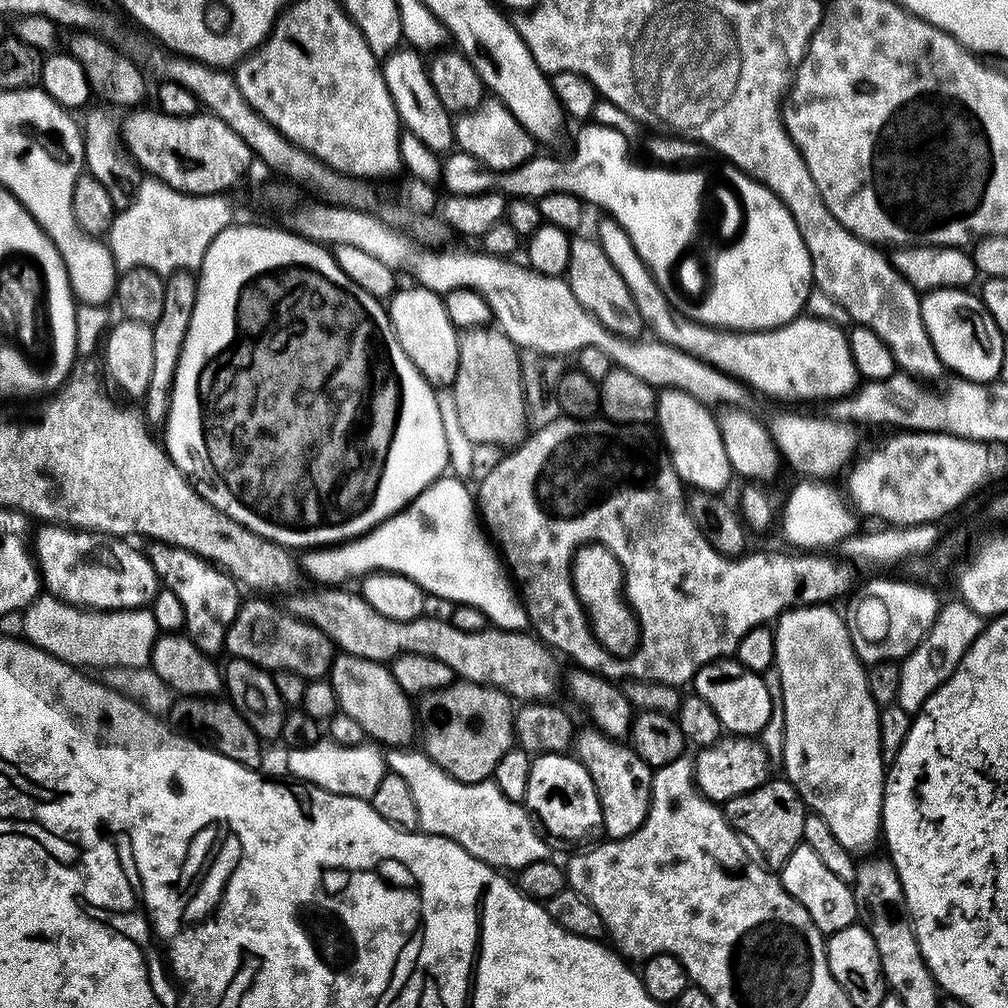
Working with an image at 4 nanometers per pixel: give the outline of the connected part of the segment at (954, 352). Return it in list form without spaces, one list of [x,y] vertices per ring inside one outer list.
[[[962,288],[927,291],[921,297],[918,311],[922,314],[926,334],[930,334],[930,342],[934,342],[934,355],[941,359],[943,367],[956,372],[952,374],[959,379],[986,384],[1001,375],[1006,336],[998,330],[982,300],[970,292]]]

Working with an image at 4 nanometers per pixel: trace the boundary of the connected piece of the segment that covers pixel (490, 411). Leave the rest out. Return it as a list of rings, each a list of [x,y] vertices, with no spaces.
[[[496,326],[469,328],[461,331],[459,337],[458,374],[450,391],[454,406],[458,406],[461,437],[473,445],[519,445],[526,435],[521,349]]]

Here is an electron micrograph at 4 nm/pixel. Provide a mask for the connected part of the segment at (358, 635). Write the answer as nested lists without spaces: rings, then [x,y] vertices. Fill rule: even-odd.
[[[320,586],[317,592],[300,592],[296,590],[287,597],[286,610],[291,616],[297,616],[302,622],[313,624],[326,638],[332,640],[333,645],[341,653],[367,660],[392,662],[398,656],[408,654],[426,655],[427,658],[437,659],[455,673],[461,681],[470,684],[487,684],[500,688],[513,698],[524,702],[544,702],[556,692],[556,660],[557,657],[546,647],[543,640],[527,631],[505,632],[503,630],[485,630],[483,632],[467,632],[458,630],[447,619],[435,620],[431,614],[414,618],[410,622],[394,622],[394,618],[386,618],[378,614],[366,598],[362,598],[359,591],[347,592],[344,586]]]

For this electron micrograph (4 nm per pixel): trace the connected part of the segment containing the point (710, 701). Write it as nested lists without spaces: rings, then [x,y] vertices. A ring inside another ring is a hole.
[[[725,658],[716,660],[713,664],[704,664],[696,672],[694,681],[695,695],[703,698],[710,709],[714,710],[717,715],[718,722],[724,730],[737,736],[759,737],[771,716],[771,698],[770,691],[766,688],[766,682],[763,675],[759,672],[751,672],[746,670],[746,666],[742,666],[740,661],[735,658]]]

